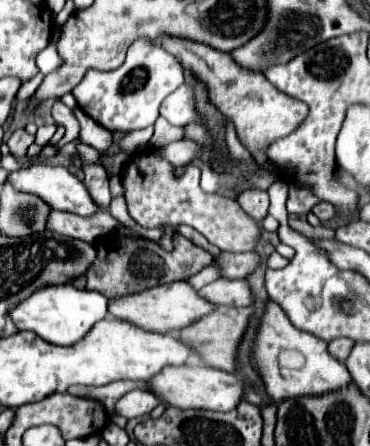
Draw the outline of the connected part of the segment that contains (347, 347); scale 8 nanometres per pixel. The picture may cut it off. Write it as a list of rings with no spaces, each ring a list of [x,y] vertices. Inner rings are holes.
[[[336,338],[328,344],[328,352],[338,360],[338,362],[344,362],[348,352],[352,352],[352,346],[354,342],[350,338]]]

